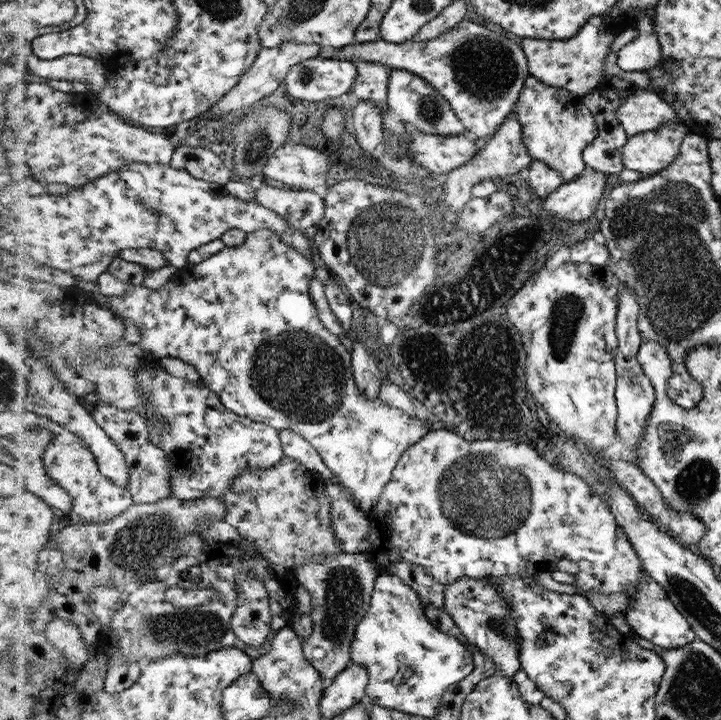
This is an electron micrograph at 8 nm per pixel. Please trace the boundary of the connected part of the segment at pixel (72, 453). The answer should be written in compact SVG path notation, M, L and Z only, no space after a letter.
M69 428L58 429L49 451L46 459L47 471L75 498L74 512L87 522L112 520L135 505L136 498L132 496L132 490L128 486L118 485L113 478L104 476L92 449Z

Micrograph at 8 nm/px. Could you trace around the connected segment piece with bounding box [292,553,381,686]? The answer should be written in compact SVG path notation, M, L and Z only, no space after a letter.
M362 553L328 557L319 563L302 563L292 574L312 597L310 602L314 632L304 640L304 656L320 673L323 686L348 668L351 663L351 642L358 621L367 613L380 566L370 562Z

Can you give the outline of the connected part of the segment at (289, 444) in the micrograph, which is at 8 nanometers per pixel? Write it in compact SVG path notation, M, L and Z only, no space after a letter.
M290 429L279 430L279 434L283 445L283 454L286 457L304 464L308 469L318 471L325 480L332 481L341 488L338 475L324 465L319 451L308 442L308 439L305 439L299 432Z

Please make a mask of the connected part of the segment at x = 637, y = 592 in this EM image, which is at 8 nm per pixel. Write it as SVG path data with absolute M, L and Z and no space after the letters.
M650 575L643 578L638 585L634 585L627 592L630 599L634 599L626 614L627 623L631 626L631 632L635 636L645 638L656 646L666 649L680 648L697 640L695 631L691 623L687 621L685 615L670 599L666 590L660 586Z

